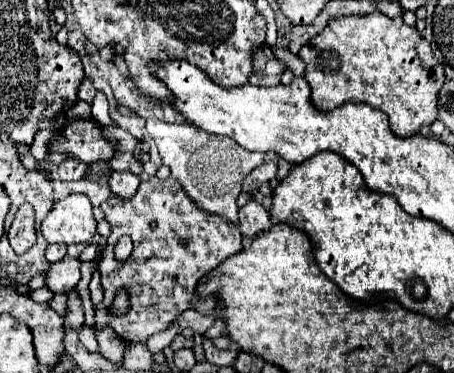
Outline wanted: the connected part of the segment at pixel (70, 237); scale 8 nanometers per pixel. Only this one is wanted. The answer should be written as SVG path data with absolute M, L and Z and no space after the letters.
M70 194L56 200L48 216L40 224L48 244L86 244L96 234L92 204L84 194Z

